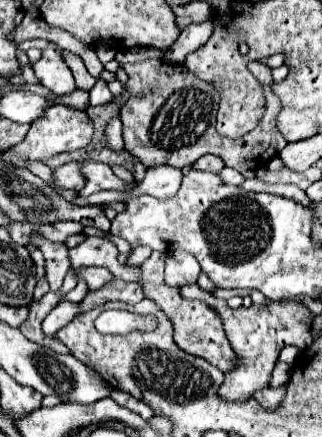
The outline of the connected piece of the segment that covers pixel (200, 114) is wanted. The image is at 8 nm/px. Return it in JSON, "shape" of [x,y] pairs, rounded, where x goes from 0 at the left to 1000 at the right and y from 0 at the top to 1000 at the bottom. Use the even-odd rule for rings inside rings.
{"shape":[[[441,137],[416,146],[379,146],[379,156],[404,178],[391,188],[391,201],[422,215],[373,247],[373,270],[385,288],[385,339],[460,384],[484,375],[571,384],[634,352],[665,352],[683,357],[702,380],[733,384],[739,394],[764,394],[826,380],[894,330],[882,311],[851,297],[851,265],[870,252],[870,233],[839,211],[845,156],[814,142],[776,142],[770,156],[814,192],[826,220],[826,256],[783,302],[727,320],[671,302],[671,211],[627,211],[621,183],[596,165],[584,165],[571,146],[497,146],[497,137]]]}

